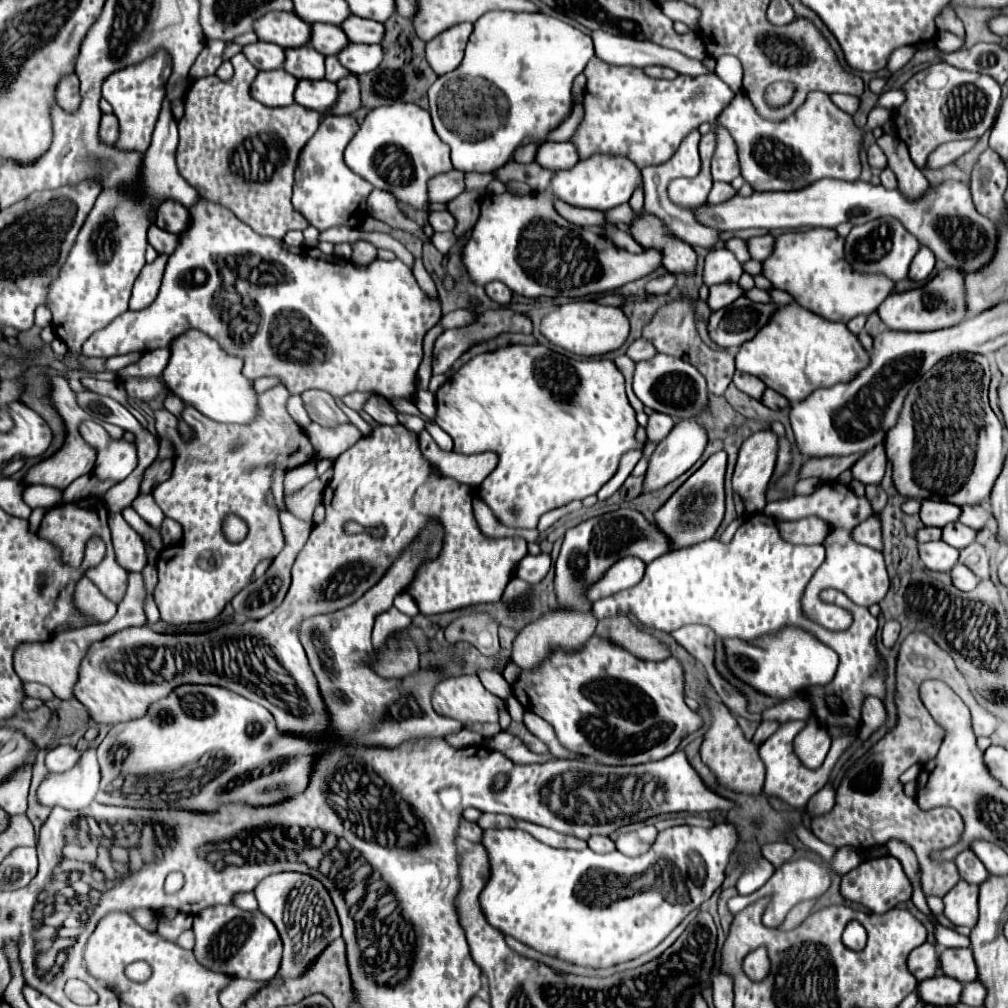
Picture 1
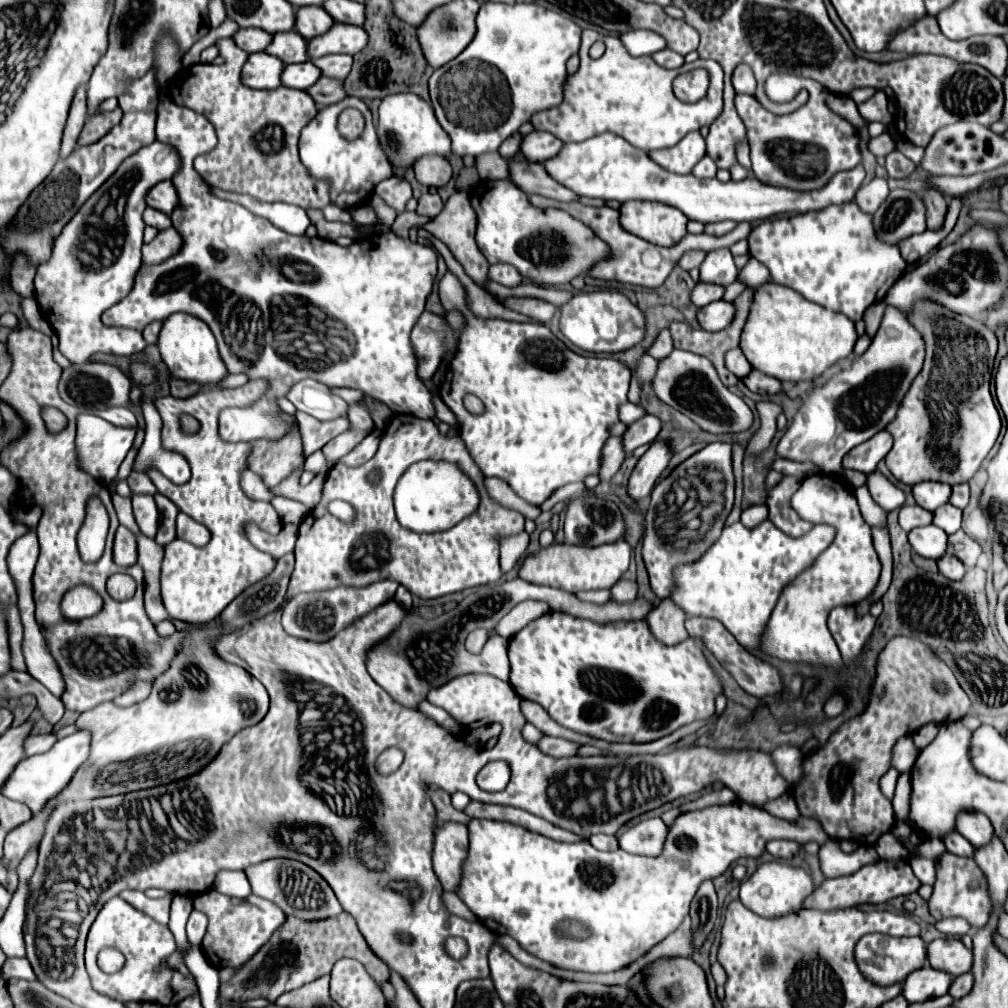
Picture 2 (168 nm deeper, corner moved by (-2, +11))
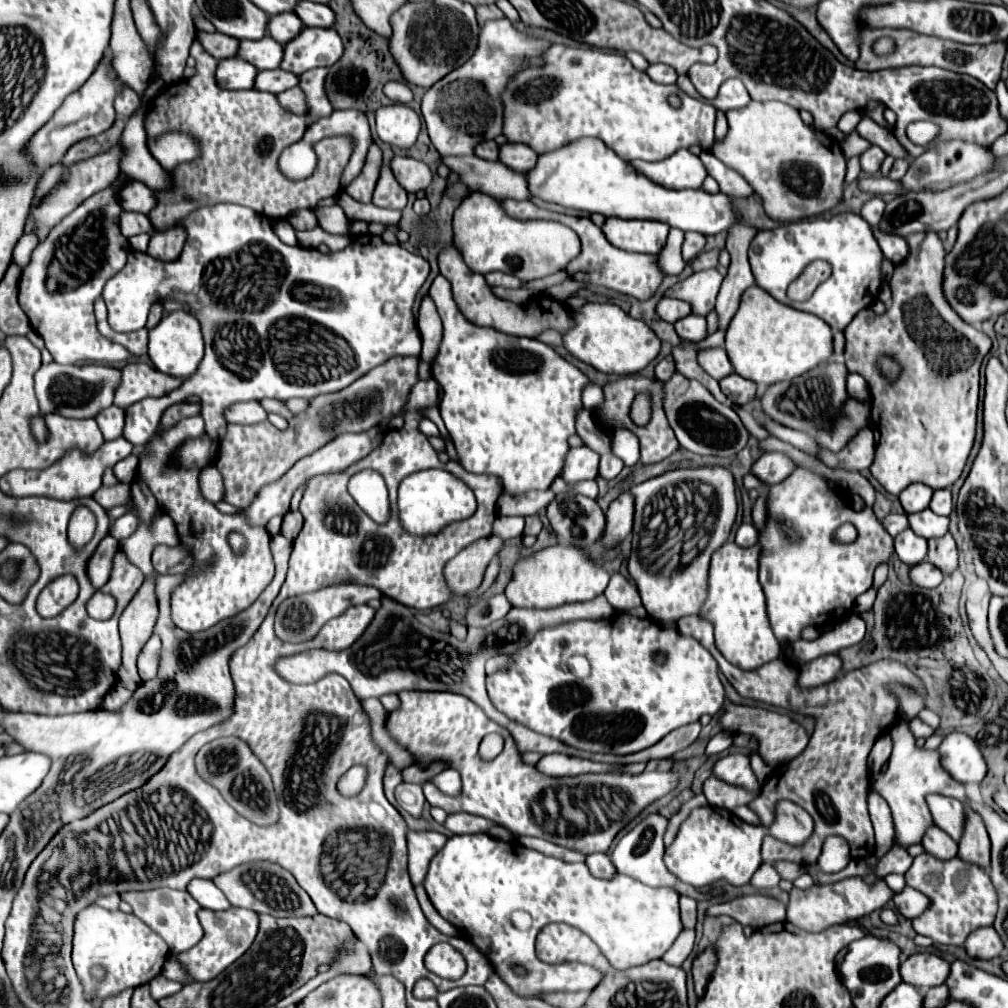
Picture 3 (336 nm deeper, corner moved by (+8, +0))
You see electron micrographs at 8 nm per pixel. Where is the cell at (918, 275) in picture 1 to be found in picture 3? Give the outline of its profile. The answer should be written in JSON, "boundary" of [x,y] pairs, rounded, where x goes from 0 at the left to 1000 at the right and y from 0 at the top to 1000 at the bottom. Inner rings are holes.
{"boundary":[[[867,227],[867,233],[869,233],[871,243],[873,243],[873,247],[881,259],[885,259],[887,263],[893,263],[899,257],[899,253],[901,253],[899,237],[891,235],[891,233],[877,233],[871,227]]]}

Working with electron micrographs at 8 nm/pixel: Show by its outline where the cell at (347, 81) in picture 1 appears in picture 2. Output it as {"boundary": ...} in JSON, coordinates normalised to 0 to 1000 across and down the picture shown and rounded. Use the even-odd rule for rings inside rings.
{"boundary":[[[317,75],[313,83],[310,83],[306,89],[304,89],[315,107],[321,107],[321,105],[327,105],[327,103],[333,103],[337,101],[339,97],[343,97],[343,91],[341,91],[341,83],[337,79],[329,79],[329,77],[323,77],[323,75]]]}

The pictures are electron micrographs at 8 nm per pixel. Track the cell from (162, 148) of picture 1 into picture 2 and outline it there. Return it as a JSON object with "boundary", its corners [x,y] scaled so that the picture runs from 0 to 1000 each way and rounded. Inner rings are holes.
{"boundary":[[[157,139],[127,155],[119,167],[89,194],[89,198],[83,200],[83,206],[79,206],[79,210],[75,210],[75,214],[63,224],[60,234],[54,238],[50,258],[38,264],[34,276],[36,298],[44,317],[50,319],[60,337],[60,349],[69,359],[87,359],[87,355],[95,349],[131,353],[147,343],[141,329],[131,325],[107,325],[101,321],[99,313],[125,294],[131,286],[135,268],[139,266],[141,230],[145,224],[141,210],[145,206],[143,194],[147,187],[159,179],[169,179],[177,167],[179,157],[175,149]],[[85,228],[97,228],[95,266],[83,264],[73,252],[73,246],[79,242],[79,234],[87,232]]]}

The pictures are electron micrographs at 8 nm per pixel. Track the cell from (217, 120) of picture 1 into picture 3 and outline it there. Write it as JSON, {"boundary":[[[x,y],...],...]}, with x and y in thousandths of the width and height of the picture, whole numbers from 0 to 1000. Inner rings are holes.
{"boundary":[[[194,39],[188,47],[188,55],[194,59],[194,74],[167,84],[153,96],[147,104],[143,122],[147,134],[161,134],[163,122],[181,122],[183,128],[190,130],[200,142],[200,154],[192,162],[181,162],[173,168],[173,188],[157,191],[157,203],[147,213],[155,227],[165,227],[169,225],[167,217],[179,219],[188,209],[202,203],[234,201],[248,205],[266,217],[282,217],[290,209],[313,207],[317,197],[335,193],[339,168],[351,148],[351,138],[347,134],[331,134],[313,142],[315,168],[306,178],[290,180],[274,162],[282,146],[300,138],[304,116],[284,110],[270,92],[256,88],[218,88],[214,82],[216,61],[206,55]]]}

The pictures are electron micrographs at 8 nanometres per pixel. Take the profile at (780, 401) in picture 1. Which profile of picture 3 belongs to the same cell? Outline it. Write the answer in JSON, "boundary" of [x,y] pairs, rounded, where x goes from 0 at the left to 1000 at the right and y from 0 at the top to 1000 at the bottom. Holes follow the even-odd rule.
{"boundary":[[[730,370],[718,374],[714,378],[714,386],[720,390],[720,394],[728,400],[728,402],[742,402],[750,396],[752,392],[752,384],[748,378],[744,376],[738,376]]]}

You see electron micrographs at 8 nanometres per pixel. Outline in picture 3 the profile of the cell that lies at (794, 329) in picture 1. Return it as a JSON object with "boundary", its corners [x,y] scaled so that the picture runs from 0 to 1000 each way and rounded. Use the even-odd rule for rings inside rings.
{"boundary":[[[748,283],[738,289],[734,307],[720,326],[720,350],[734,374],[762,384],[764,380],[784,378],[821,360],[825,352],[825,326],[806,311],[776,303],[758,287]]]}

